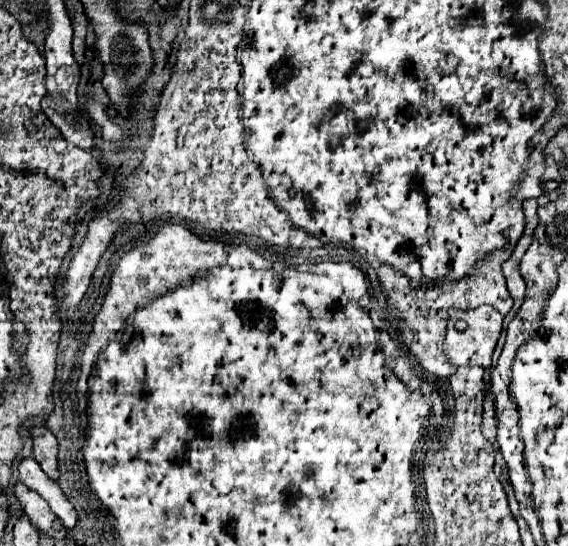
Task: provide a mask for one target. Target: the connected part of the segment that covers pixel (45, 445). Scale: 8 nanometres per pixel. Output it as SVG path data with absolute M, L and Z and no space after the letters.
M31 427L31 439L33 439L33 457L35 461L41 465L41 469L53 479L57 481L59 471L57 471L57 439L55 435L43 427Z

